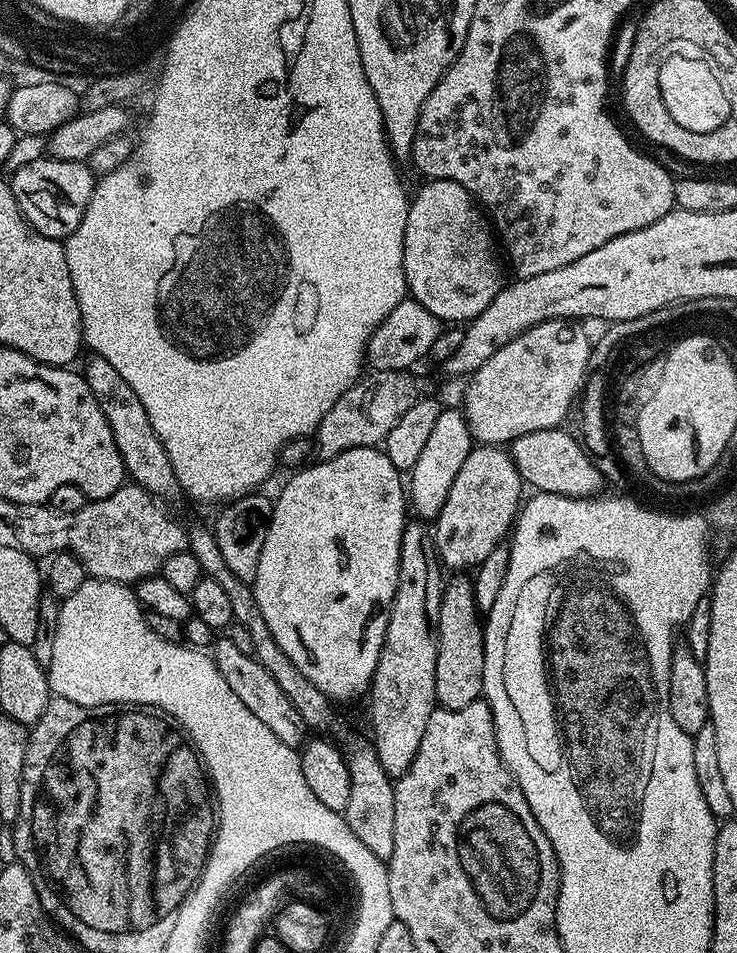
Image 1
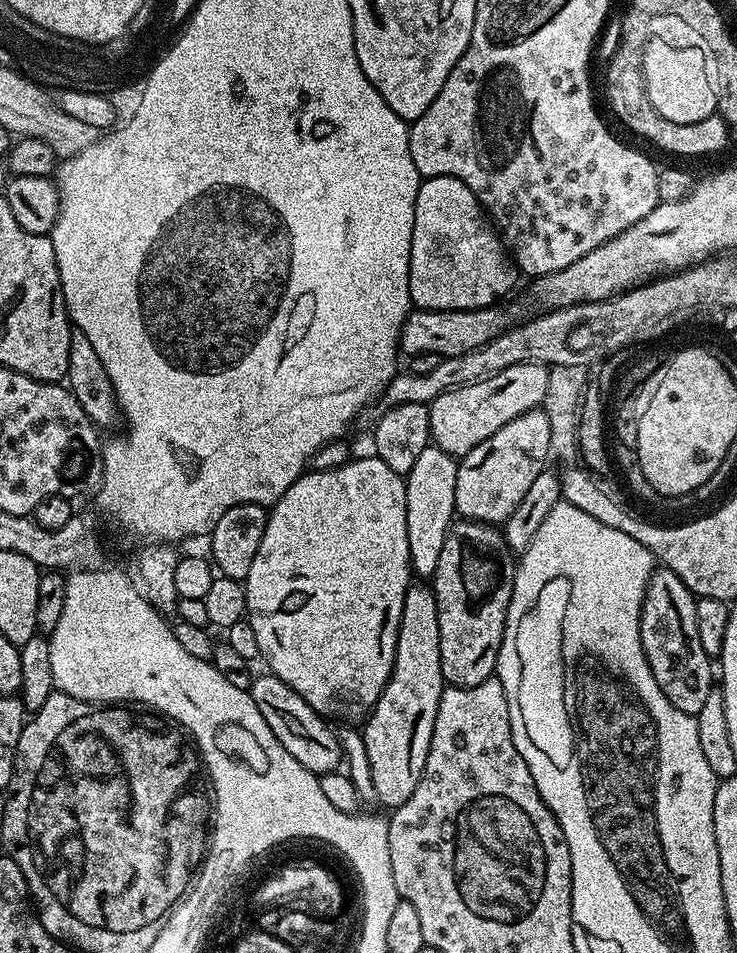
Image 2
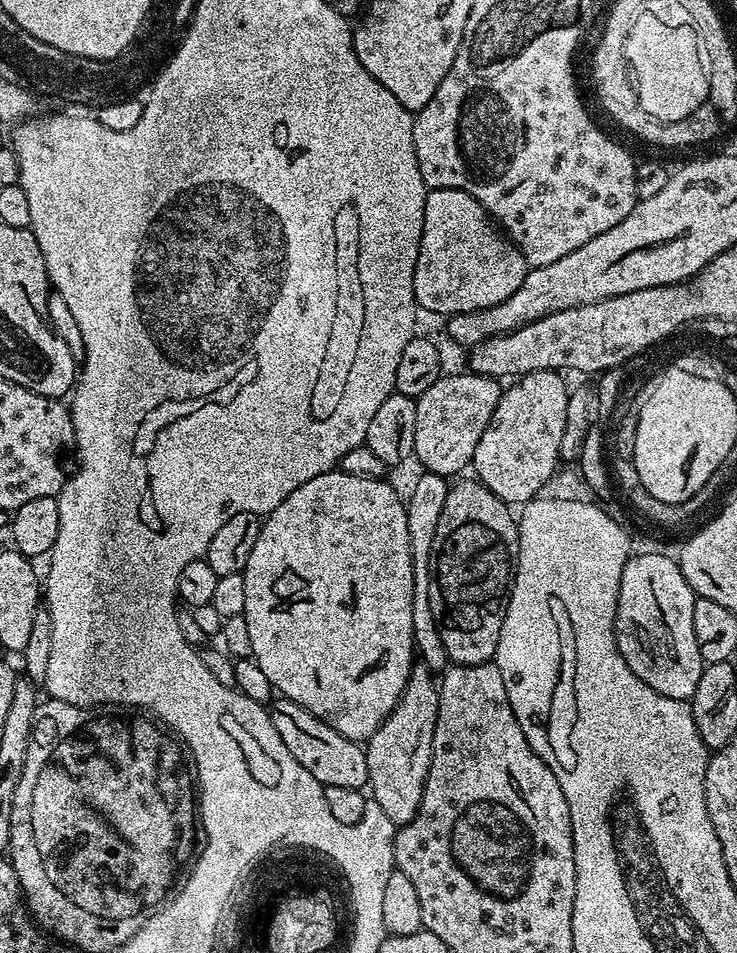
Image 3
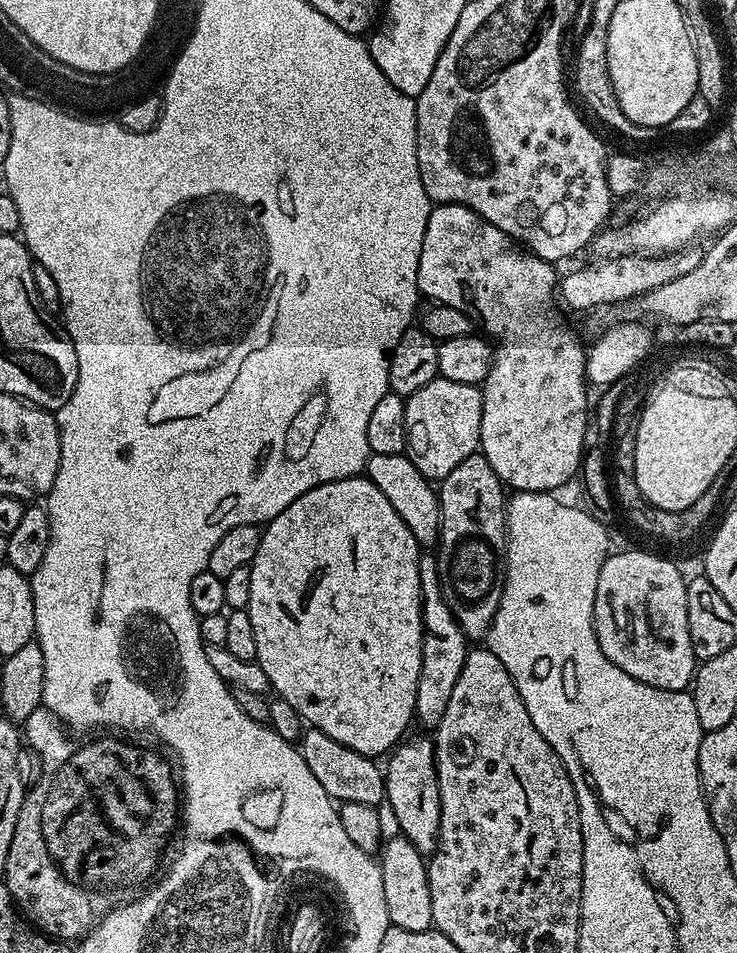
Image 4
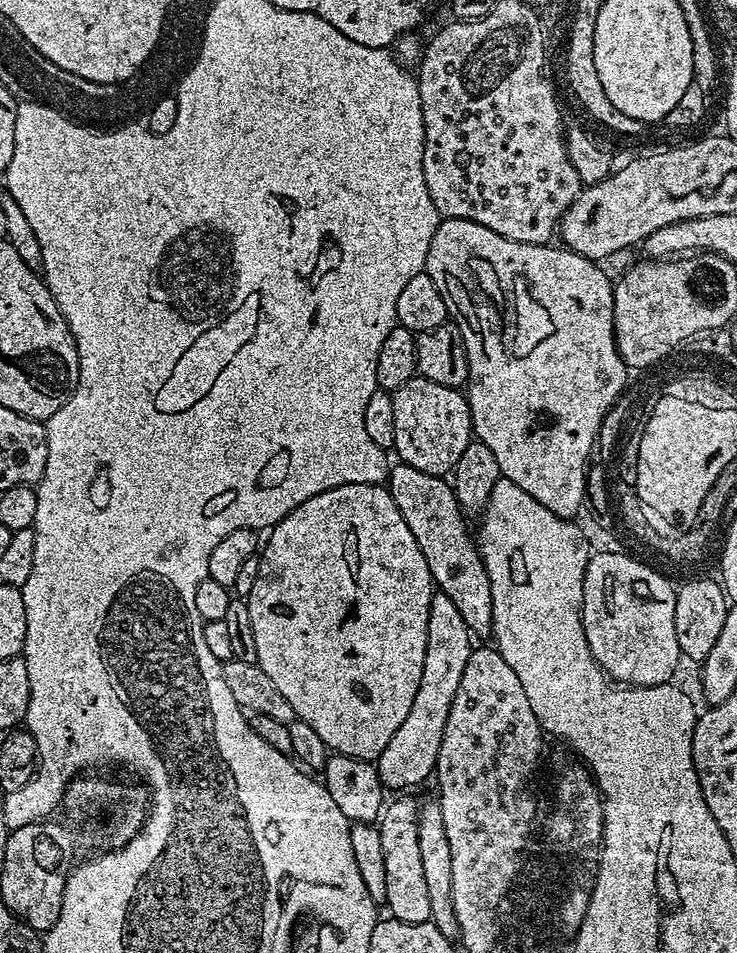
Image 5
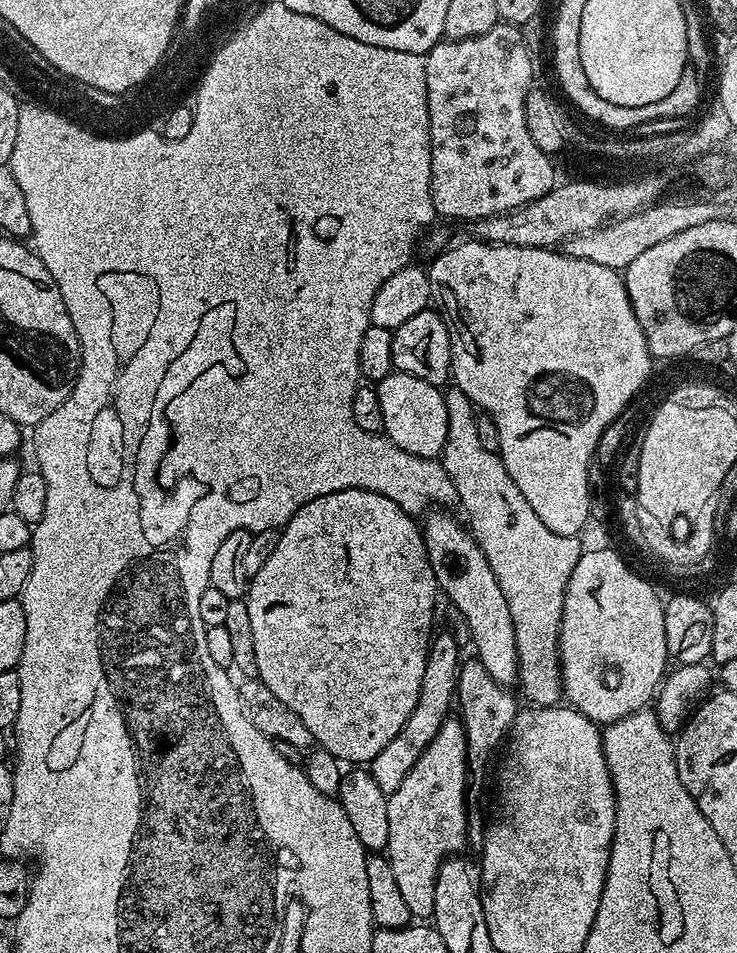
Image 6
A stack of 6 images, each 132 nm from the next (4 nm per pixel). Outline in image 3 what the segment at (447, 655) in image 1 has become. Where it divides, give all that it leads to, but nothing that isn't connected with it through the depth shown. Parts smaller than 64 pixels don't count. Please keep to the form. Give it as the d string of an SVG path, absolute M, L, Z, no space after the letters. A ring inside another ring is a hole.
M475 478L459 480L449 487L442 518L438 518L438 530L434 530L430 550L430 610L434 610L434 622L438 622L438 634L442 634L442 646L446 646L449 661L474 666L489 663L496 655L508 594L516 577L516 560L520 556L520 526L513 509L498 494L486 490Z

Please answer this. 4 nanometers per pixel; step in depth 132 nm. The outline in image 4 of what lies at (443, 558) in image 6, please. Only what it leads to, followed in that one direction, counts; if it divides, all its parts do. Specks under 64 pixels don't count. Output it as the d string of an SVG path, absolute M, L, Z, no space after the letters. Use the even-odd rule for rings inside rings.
M371 453L368 457L366 478L371 484L378 486L378 490L382 490L382 494L386 494L390 506L394 506L394 510L398 510L398 518L402 518L402 522L406 522L410 534L414 534L414 538L420 545L435 545L439 541L440 497L433 481L427 480L420 473L418 466L414 466L414 462L407 454Z

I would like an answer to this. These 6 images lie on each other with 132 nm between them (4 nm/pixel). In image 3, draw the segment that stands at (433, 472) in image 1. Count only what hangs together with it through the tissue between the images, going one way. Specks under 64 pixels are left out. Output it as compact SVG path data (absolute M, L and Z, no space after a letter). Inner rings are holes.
M421 471L412 493L406 496L406 526L410 530L410 550L414 566L414 642L419 659L433 670L449 667L446 646L442 646L442 634L438 634L438 622L434 622L434 610L430 610L430 550L434 542L434 530L438 530L438 518L442 518L442 506L450 484L447 479L433 472Z

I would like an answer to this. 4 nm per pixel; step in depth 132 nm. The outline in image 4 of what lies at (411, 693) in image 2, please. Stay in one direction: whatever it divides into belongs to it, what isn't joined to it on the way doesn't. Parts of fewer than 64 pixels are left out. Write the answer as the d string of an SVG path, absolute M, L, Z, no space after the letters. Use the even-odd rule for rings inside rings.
M424 736L405 738L387 757L384 773L386 808L392 811L399 831L425 854L435 852L440 841L440 791L436 777L436 750L431 739Z

